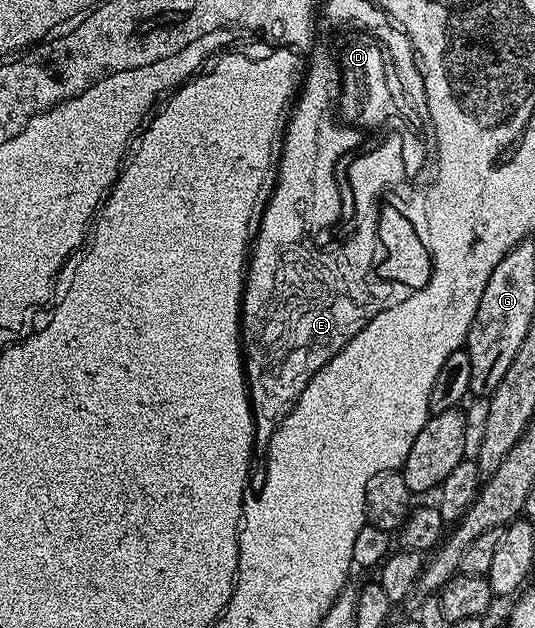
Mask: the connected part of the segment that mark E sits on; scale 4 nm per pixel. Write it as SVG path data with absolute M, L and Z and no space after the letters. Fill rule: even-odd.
M331 97L326 99L326 109L320 114L318 132L306 132L306 136L314 140L314 168L306 168L306 177L294 176L294 204L290 204L290 200L282 200L282 204L278 204L277 194L271 191L256 224L240 313L246 382L250 393L250 408L254 412L255 461L267 459L271 433L291 415L288 404L297 401L309 389L310 379L325 368L329 360L334 359L334 355L341 352L342 347L349 344L350 339L358 336L366 326L362 316L354 316L354 304L350 304L350 300L370 300L366 316L373 320L377 312L383 311L391 303L390 295L400 280L398 275L384 269L402 270L406 266L405 253L395 252L391 247L386 245L385 248L382 245L378 237L380 216L377 212L370 215L368 222L342 224L338 232L334 232L334 227L344 220L344 213L338 208L338 188L334 188L334 180L330 180L330 164L338 164L338 160L342 160L342 152L346 152L346 148L354 148L354 140L358 140L354 128L346 128L346 124L350 124L350 120L342 116L342 108L334 108ZM322 276L330 276L330 280L334 280L334 288L338 288L346 300L322 300Z

